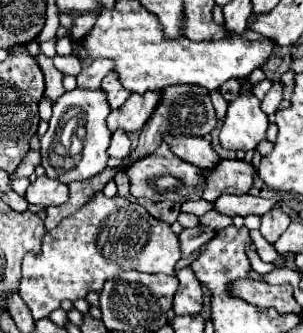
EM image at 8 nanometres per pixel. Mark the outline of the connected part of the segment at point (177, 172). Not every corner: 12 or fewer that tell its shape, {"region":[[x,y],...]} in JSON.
{"region":[[168,143],[130,165],[130,193],[198,201],[202,171]]}

